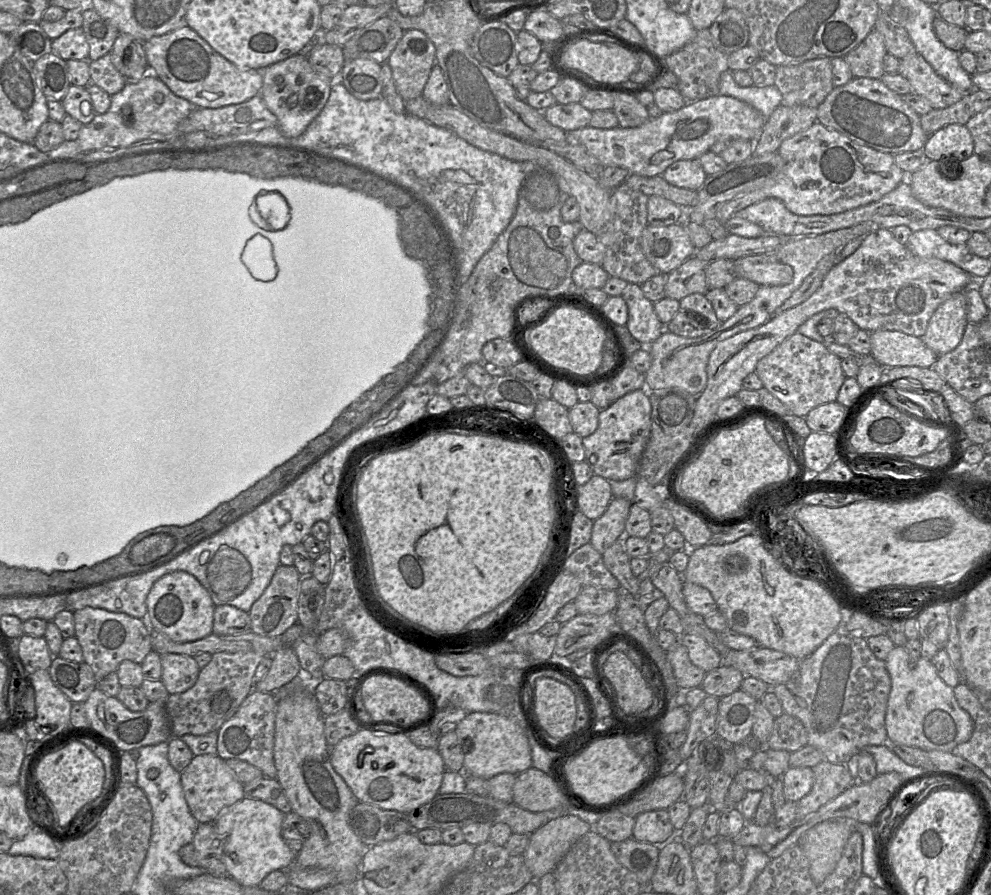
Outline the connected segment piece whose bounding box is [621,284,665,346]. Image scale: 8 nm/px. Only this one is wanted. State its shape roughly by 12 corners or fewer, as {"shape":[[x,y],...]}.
{"shape":[[638,284],[621,297],[626,328],[642,346],[665,330]]}

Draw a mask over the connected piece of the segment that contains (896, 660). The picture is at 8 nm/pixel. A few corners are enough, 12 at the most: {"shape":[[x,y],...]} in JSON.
{"shape":[[895,646],[891,745],[951,752],[970,715],[931,660]]}

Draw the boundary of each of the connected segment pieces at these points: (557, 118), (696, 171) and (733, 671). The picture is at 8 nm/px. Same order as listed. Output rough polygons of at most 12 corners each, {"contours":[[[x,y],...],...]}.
{"contours":[[[556,103],[543,111],[564,130],[589,126],[592,112],[580,103]],[[698,159],[676,161],[661,176],[699,190],[707,177]],[[720,665],[706,673],[701,688],[720,699],[739,690],[738,669]]]}

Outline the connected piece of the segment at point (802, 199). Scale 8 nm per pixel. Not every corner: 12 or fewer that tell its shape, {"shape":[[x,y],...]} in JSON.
{"shape":[[819,122],[784,140],[779,173],[724,203],[724,225],[767,198],[801,216],[879,201],[893,154]]}

